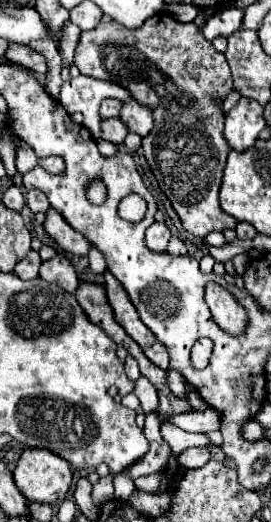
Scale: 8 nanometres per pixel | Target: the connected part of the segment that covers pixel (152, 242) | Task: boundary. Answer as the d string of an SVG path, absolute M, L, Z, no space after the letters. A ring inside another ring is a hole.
M152 223L146 229L146 247L154 253L164 253L166 245L170 241L170 231L166 223Z

